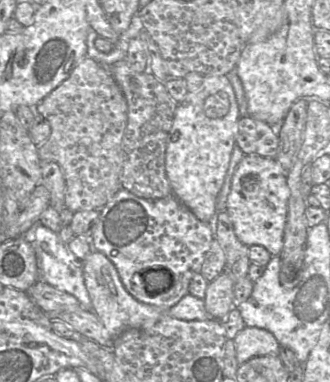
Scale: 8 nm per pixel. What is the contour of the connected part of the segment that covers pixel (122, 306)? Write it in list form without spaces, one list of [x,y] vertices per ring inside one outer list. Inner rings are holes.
[[[93,249],[82,269],[84,283],[92,303],[92,311],[99,317],[112,339],[129,328],[149,328],[166,313],[159,307],[133,298],[123,286],[114,264],[103,253]]]

